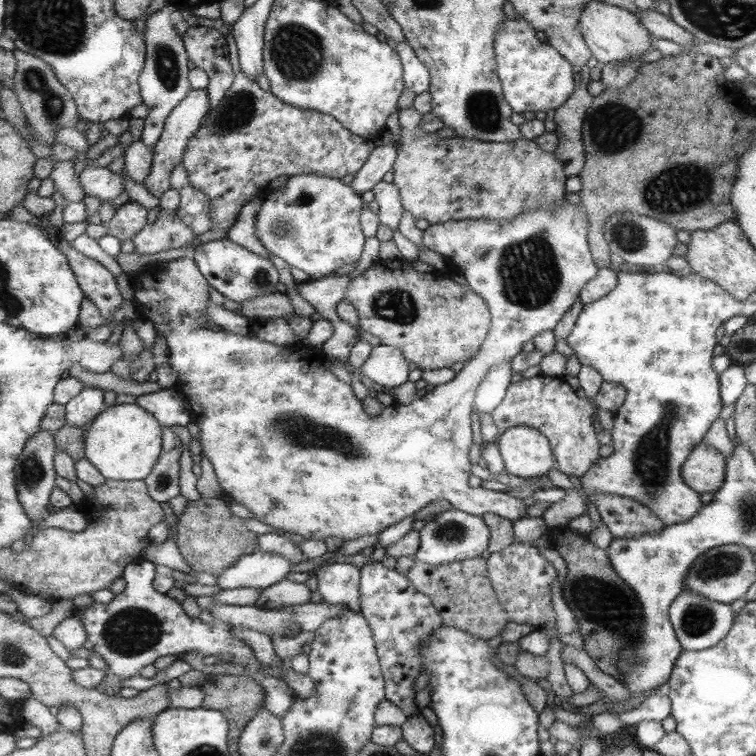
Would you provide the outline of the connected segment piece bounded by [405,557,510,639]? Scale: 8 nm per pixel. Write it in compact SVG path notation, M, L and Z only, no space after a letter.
M475 557L439 565L414 561L405 572L405 578L417 592L429 597L431 606L441 616L443 625L465 630L475 638L489 639L497 636L510 620L491 588L485 559Z

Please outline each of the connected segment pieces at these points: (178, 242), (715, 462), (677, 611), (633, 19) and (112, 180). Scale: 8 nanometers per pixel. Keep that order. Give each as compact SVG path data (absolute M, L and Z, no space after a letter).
M163 216L139 229L131 240L135 246L135 254L143 256L143 254L157 254L161 250L191 245L196 236L197 234L191 232L187 224L183 224L178 218Z
M700 443L687 457L682 466L681 476L686 486L702 492L721 489L725 479L725 457L715 448Z
M682 590L668 608L668 619L675 631L682 650L705 650L725 638L733 622L733 612L729 604L707 600L695 592Z
M589 2L586 9L582 10L580 28L590 53L597 59L600 67L632 62L632 58L640 58L652 47L650 31L639 22L638 16L609 3Z
M84 168L78 181L87 196L95 196L101 203L111 201L123 192L123 180L119 173L106 168Z

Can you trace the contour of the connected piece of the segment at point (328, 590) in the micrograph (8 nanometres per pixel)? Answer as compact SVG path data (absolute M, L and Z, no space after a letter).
M350 563L319 564L311 571L317 579L317 592L325 604L347 604L345 608L359 612L360 568Z

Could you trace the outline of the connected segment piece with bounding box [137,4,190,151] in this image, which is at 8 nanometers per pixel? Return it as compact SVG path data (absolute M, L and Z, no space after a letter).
M167 4L151 15L145 16L137 25L143 37L146 39L146 61L142 73L139 74L138 86L141 88L142 102L149 109L149 114L142 120L143 126L140 134L141 142L153 150L153 144L157 142L169 111L173 109L187 92L190 86L187 79L188 69L185 49L182 37L177 35L175 28L169 19L169 14L176 10Z

